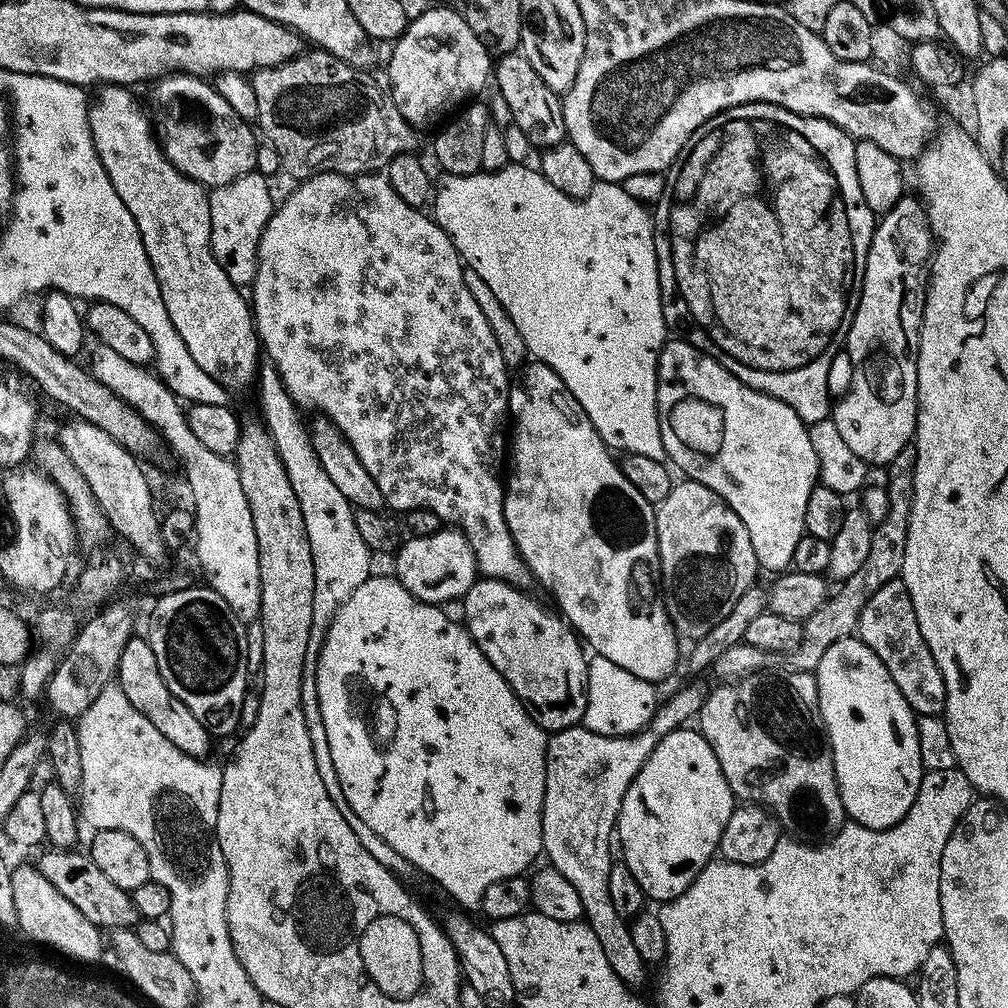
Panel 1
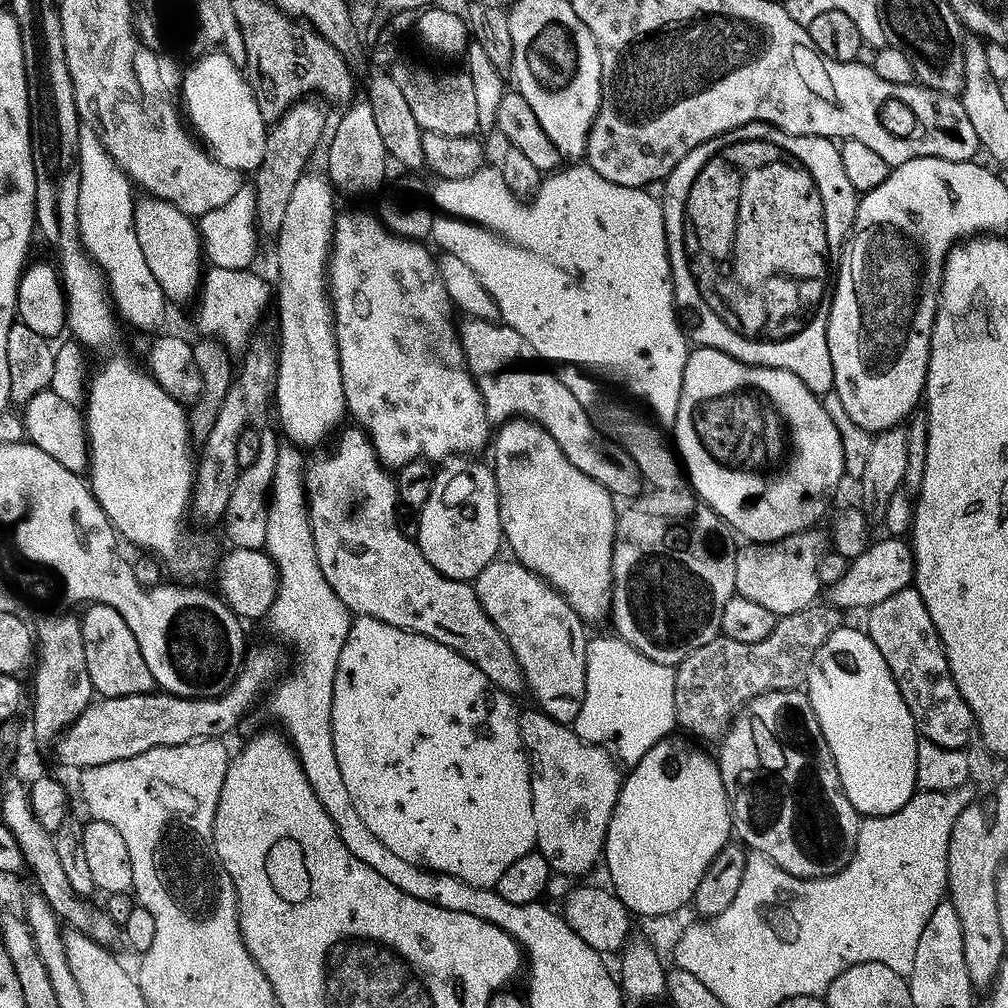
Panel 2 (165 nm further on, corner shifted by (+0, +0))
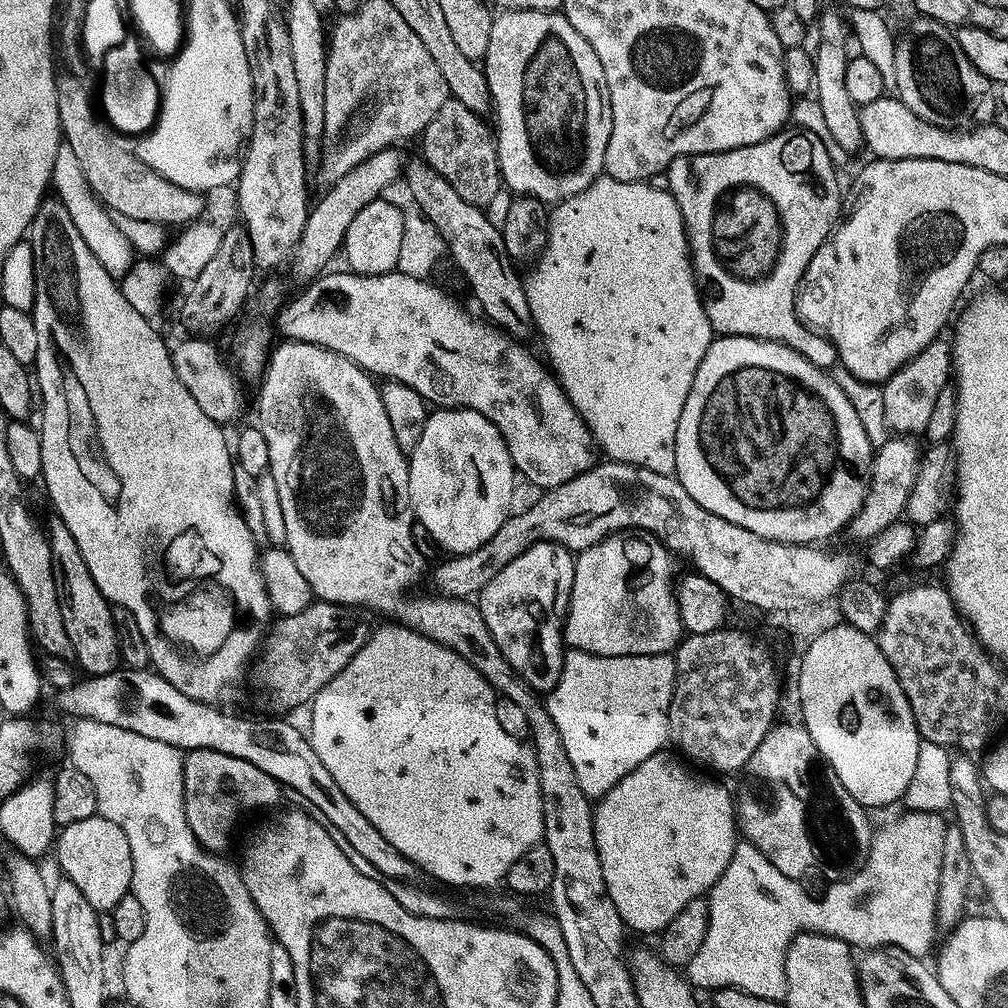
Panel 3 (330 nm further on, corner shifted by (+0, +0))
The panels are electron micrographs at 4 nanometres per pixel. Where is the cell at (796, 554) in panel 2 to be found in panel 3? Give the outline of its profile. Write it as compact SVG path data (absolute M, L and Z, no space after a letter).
M896 434L875 449L868 493L864 496L864 504L859 514L850 521L846 529L846 536L850 539L871 542L886 526L905 515L904 507L910 498L910 490L914 490L922 455L921 445L916 445L912 440L915 439Z

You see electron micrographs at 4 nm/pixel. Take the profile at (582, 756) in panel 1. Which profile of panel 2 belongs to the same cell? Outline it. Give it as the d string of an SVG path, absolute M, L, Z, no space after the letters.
M538 708L521 709L517 716L520 741L529 754L531 817L534 818L535 847L543 854L553 873L564 876L584 876L595 864L601 863L608 823L620 793L621 765L607 747L591 743L575 727L550 718Z

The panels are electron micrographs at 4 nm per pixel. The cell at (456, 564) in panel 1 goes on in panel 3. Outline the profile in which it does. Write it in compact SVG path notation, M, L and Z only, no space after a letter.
M441 408L429 411L428 420L423 427L422 436L418 439L418 444L414 446L408 456L408 477L410 478L410 498L412 499L412 511L415 519L432 535L432 540L440 548L445 548L445 553L461 556L470 550L478 550L478 546L482 546L482 542L490 542L490 538L494 538L494 534L498 531L498 526L502 526L502 522L506 522L510 513L513 511L512 491L516 488L516 480L518 481L518 473L516 467L512 465L510 458L510 450L506 446L506 442L502 438L502 434L492 427L491 422L482 414L478 414L469 408Z

